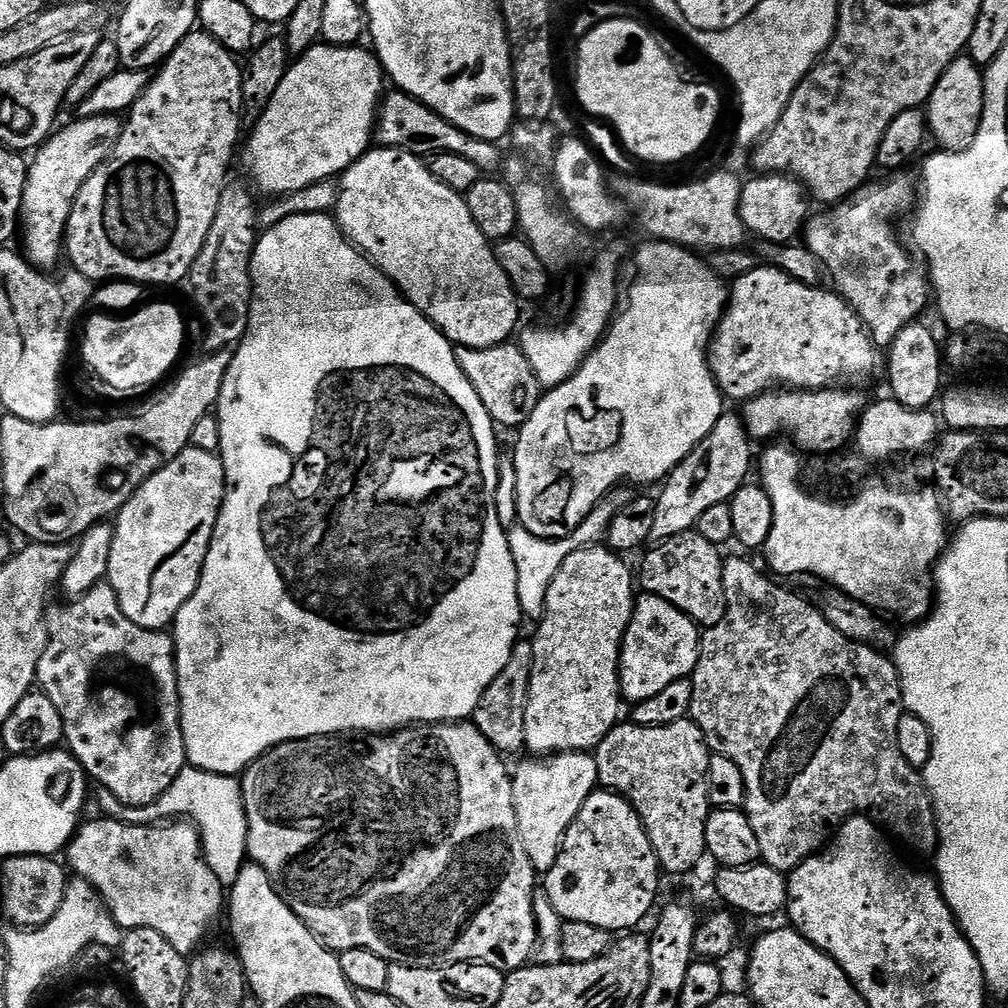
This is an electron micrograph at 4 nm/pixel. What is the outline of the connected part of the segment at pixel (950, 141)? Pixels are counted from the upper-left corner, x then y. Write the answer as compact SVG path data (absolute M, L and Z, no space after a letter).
M957 58L942 74L942 78L938 78L926 105L931 139L936 139L941 149L960 152L974 142L983 113L984 72L981 65L967 58Z

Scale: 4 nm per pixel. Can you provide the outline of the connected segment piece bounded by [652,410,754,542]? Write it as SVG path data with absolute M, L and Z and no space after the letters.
M732 410L725 411L724 415L718 418L714 430L710 430L710 434L706 434L704 441L668 475L666 483L659 489L659 491L661 490L660 496L655 497L656 513L654 514L652 540L656 542L669 540L672 536L693 531L698 518L702 518L702 514L705 510L710 510L710 506L729 503L734 493L749 479L748 471L751 468L753 471L754 452L752 456L752 447L754 444L744 426L743 419L737 413L735 416Z

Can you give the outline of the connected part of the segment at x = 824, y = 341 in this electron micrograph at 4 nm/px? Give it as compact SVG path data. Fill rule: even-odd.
M753 266L745 276L740 276L736 280L731 281L728 303L713 335L708 353L708 363L712 370L712 377L716 380L716 385L720 387L721 393L727 399L729 401L740 400L739 402L747 402L753 396L759 396L761 392L769 391L773 386L787 386L792 390L815 390L817 388L833 387L839 381L836 380L839 376L860 376L863 372L874 371L876 368L876 355L878 355L878 349L873 344L872 337L862 317L852 309L848 301L843 300L835 291L829 290L824 286L811 288L771 266Z

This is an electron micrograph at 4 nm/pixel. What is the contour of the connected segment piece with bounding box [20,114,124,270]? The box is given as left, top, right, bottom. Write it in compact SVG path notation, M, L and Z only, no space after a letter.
M113 114L76 118L73 124L62 128L53 131L52 135L35 149L33 156L36 157L31 157L22 194L22 252L28 263L40 270L52 270L48 268L54 267L60 256L62 260L70 210L78 198L78 190L82 190L86 178L90 178L90 174L94 174L94 170L98 170L98 166L112 155L124 126L121 117Z

